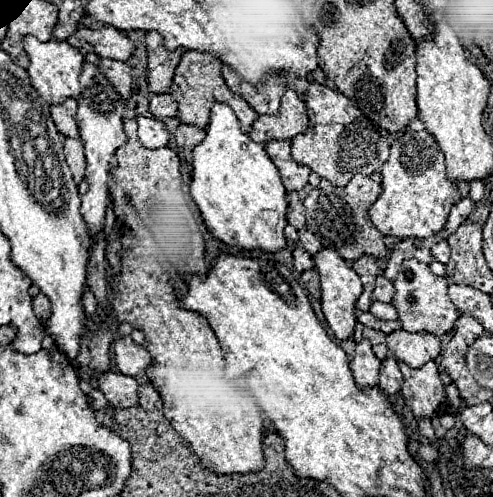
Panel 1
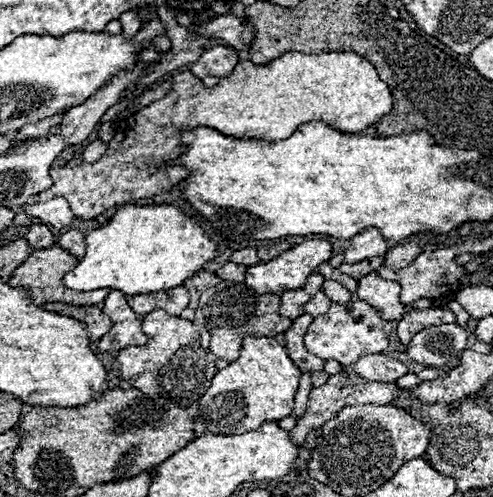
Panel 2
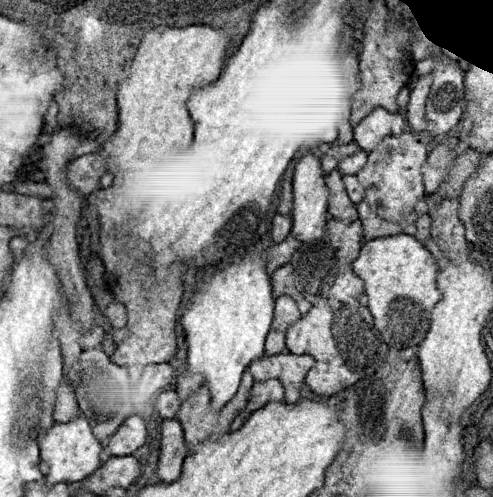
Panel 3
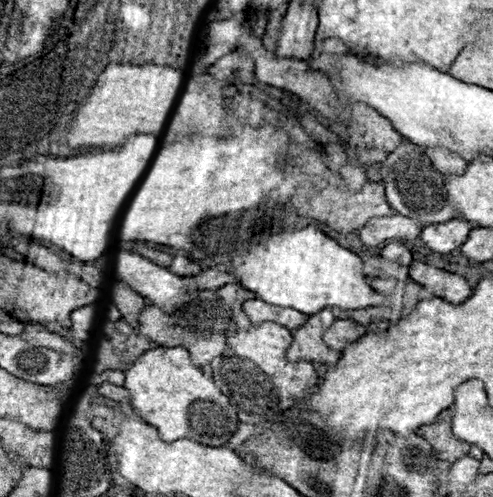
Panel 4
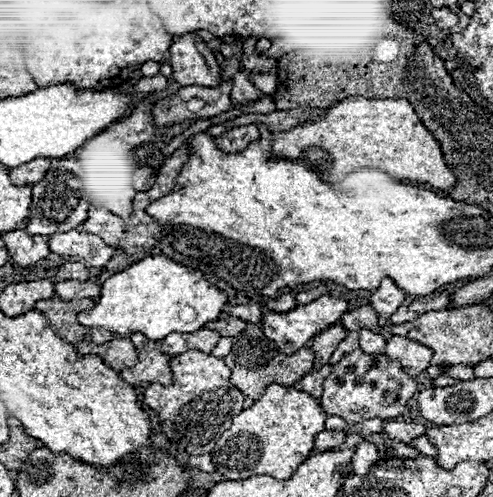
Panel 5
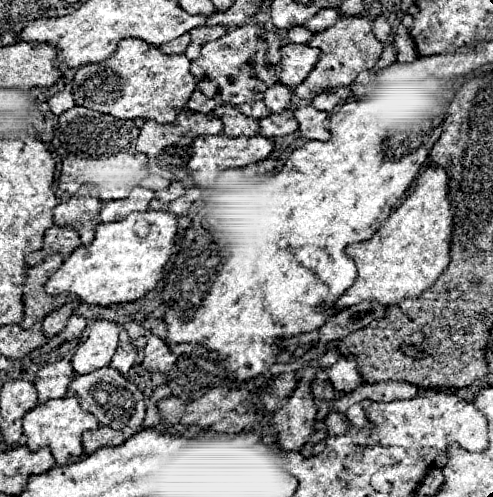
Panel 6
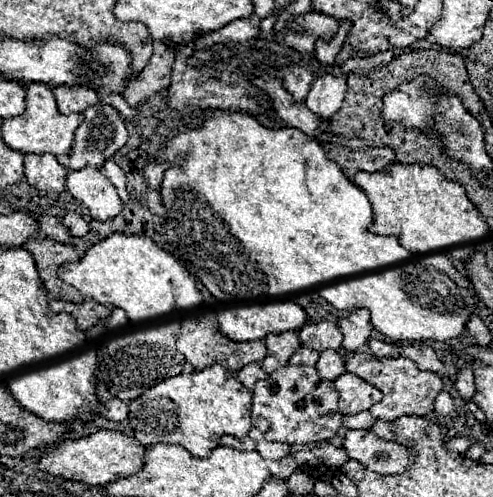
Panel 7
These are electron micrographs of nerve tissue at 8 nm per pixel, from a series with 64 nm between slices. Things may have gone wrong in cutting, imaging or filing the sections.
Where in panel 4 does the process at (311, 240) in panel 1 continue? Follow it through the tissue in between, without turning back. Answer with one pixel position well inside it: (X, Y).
(210, 279)

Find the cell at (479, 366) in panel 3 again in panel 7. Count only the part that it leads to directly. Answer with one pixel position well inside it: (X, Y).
(170, 474)

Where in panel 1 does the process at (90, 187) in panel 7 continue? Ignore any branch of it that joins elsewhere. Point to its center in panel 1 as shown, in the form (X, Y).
(153, 134)

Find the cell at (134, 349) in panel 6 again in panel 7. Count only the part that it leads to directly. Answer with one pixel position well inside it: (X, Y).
(111, 169)

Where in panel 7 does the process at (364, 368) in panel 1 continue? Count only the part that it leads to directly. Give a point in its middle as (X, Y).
(357, 331)

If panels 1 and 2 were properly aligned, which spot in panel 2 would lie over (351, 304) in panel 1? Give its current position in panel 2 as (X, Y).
(310, 271)

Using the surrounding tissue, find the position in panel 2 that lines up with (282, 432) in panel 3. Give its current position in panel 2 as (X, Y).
(66, 351)

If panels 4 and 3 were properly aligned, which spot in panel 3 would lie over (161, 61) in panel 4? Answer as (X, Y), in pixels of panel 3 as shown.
(117, 73)

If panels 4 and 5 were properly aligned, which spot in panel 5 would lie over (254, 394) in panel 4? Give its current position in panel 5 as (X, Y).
(199, 424)

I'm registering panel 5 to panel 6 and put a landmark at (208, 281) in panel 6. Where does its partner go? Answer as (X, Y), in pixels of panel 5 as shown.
(209, 231)

